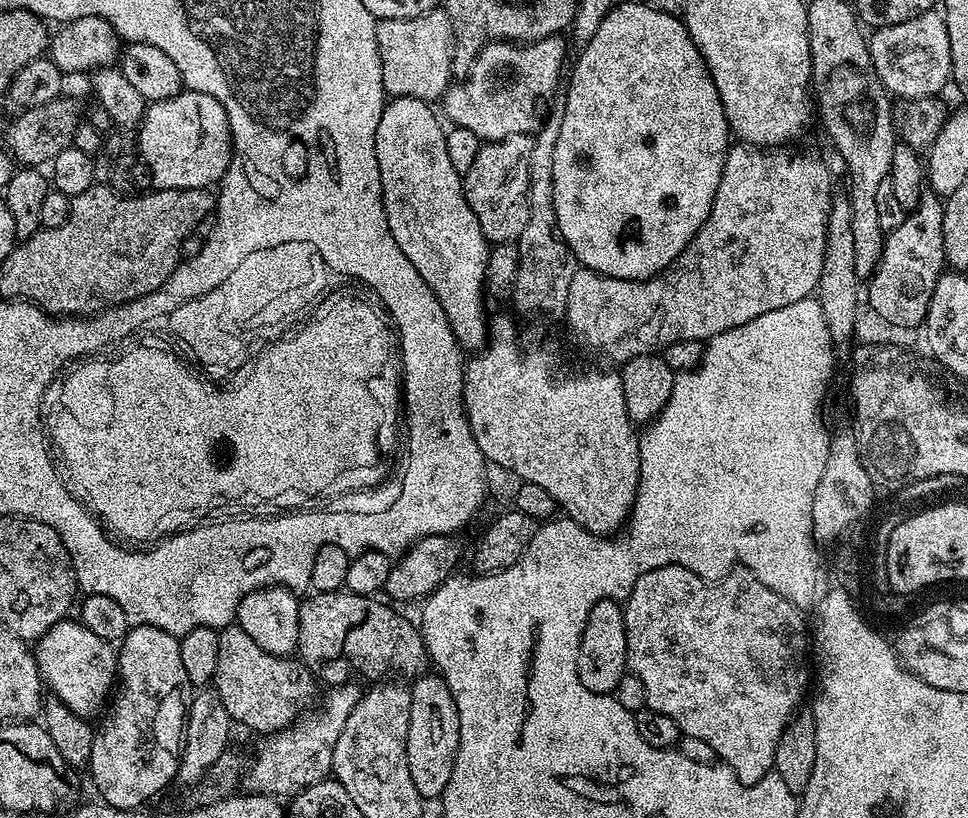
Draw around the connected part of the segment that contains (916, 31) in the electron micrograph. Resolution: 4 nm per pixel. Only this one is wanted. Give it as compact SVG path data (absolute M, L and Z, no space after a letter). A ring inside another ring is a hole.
M939 11L927 12L910 22L898 22L898 26L877 28L867 37L867 42L876 76L893 97L900 100L936 98L944 87L949 87L952 79L950 34Z

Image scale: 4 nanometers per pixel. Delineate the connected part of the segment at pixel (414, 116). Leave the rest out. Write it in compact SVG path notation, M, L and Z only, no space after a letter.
M398 96L385 103L382 118L378 118L374 150L378 158L386 222L402 254L406 254L414 270L422 274L422 282L434 290L434 298L442 302L442 310L446 310L456 343L464 350L479 350L487 345L490 335L490 316L484 313L484 275L490 245L482 234L482 226L478 226L478 218L474 218L474 210L470 210L470 202L466 202L464 197L462 173L454 170L446 154L445 125L440 125L441 117L436 117L432 108L429 101Z

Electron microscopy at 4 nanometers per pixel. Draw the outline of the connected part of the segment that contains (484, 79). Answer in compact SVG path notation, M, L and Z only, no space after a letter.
M557 34L554 36L547 36L541 40L533 40L531 42L493 42L486 45L486 47L476 55L476 60L472 64L471 68L467 69L465 76L468 77L466 77L465 80L461 82L461 84L459 84L459 82L453 83L451 87L449 87L448 91L444 93L442 97L442 105L444 104L445 113L443 112L443 115L445 117L448 115L449 118L452 119L451 123L455 125L455 127L465 128L474 134L478 134L478 138L482 142L487 142L490 140L501 140L510 134L535 134L539 132L540 127L543 126L545 120L548 118L548 113L552 107L553 99L557 95L556 87L558 87L559 84L561 87L562 77L566 72L566 64L564 68L564 44L566 48L565 37L563 35Z

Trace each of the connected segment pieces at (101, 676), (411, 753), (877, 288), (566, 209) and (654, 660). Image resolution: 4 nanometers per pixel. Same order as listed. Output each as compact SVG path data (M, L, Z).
M65 618L50 626L50 630L35 641L34 655L47 691L49 688L55 699L66 702L74 714L93 718L105 711L118 680L118 652L109 641L86 630L79 619Z
M421 674L411 681L409 734L406 738L406 758L409 760L410 778L414 790L425 801L443 797L454 770L454 758L458 754L460 741L460 723L458 706L450 686L439 674Z
M925 190L916 209L905 215L902 226L885 235L882 258L866 284L866 300L868 296L868 304L878 319L896 328L919 329L923 325L934 286L946 268L943 217L944 200Z
M642 2L617 3L613 6L606 18L602 18L602 26L598 26L594 38L590 38L585 48L579 49L577 56L580 57L573 68L571 65L570 75L566 80L568 93L563 93L562 96L562 131L558 133L558 146L554 146L554 214L558 230L568 249L576 255L577 265L610 278L648 280L670 267L678 258L678 254L686 250L694 234L698 234L698 230L707 222L710 206L714 206L714 194L718 194L718 182L722 182L724 163L730 147L730 129L726 114L722 110L722 98L718 98L718 86L714 86L714 78L698 46L694 46L683 19L654 6L646 6Z
M677 564L662 566L658 570L650 570L634 582L632 593L623 601L624 629L626 630L626 650L628 651L628 668L631 675L642 678L642 686L646 686L646 705L658 714L670 718L680 728L683 735L698 738L706 742L714 750L716 760L726 765L743 784L753 784L773 771L774 754L778 746L778 738L782 738L782 730L797 715L796 707L804 696L804 683L810 680L810 664L804 661L804 655L809 655L810 640L806 635L806 620L801 609L795 608L786 598L782 598L770 586L758 582L758 578L747 570L733 570L727 576L713 582L704 580L698 574L686 570Z

